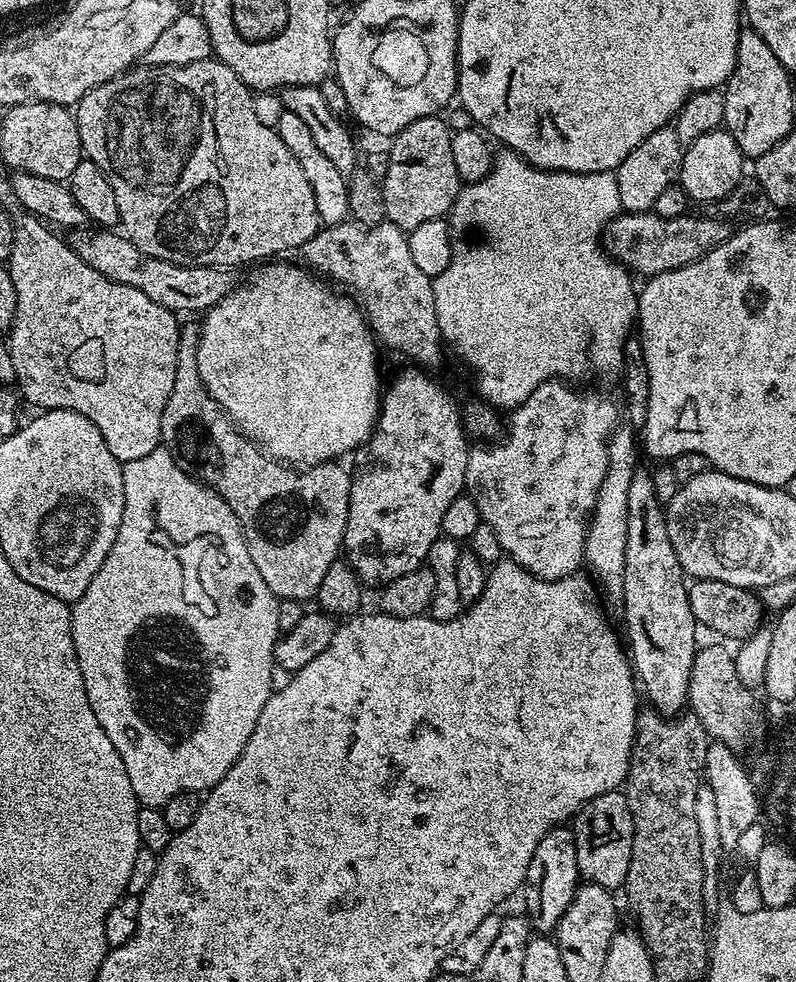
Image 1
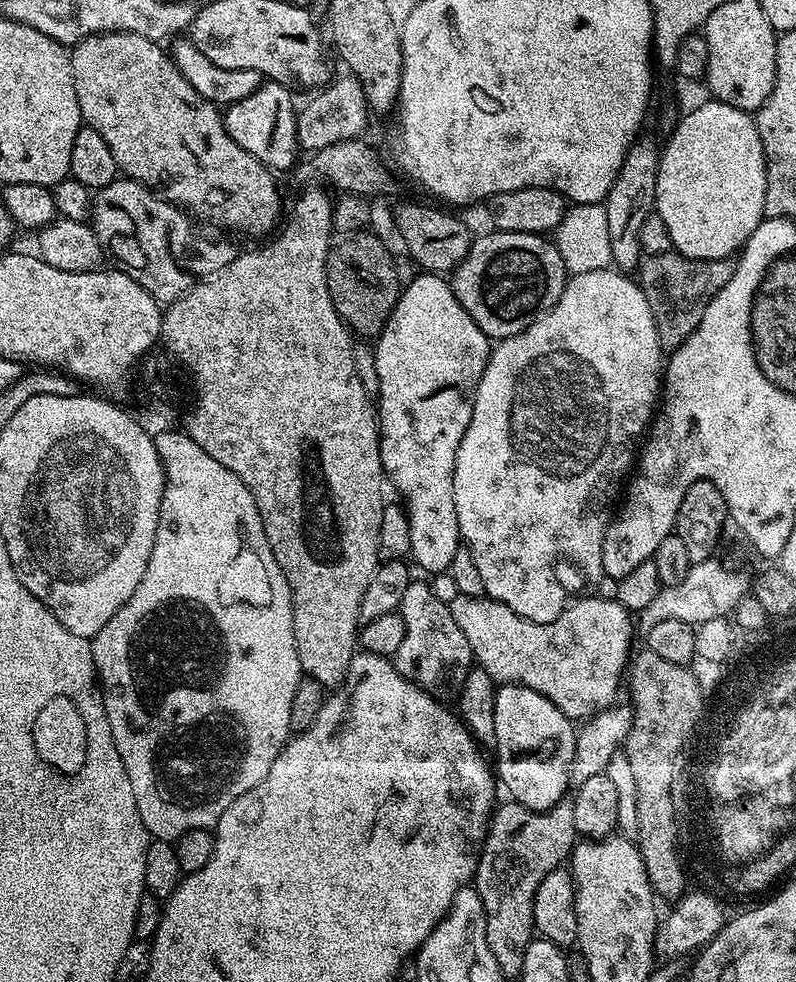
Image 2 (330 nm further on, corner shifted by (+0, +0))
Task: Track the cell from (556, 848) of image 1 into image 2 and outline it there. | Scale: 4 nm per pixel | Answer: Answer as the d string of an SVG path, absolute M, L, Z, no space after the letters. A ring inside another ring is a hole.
M501 683L497 687L494 702L494 738L496 739L494 772L503 791L505 788L512 795L509 797L515 803L535 812L550 810L559 800L565 799L569 795L572 784L572 763L576 753L577 731L577 725L550 698L522 684Z

